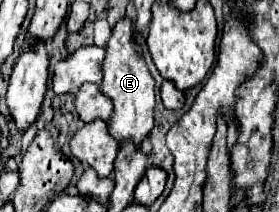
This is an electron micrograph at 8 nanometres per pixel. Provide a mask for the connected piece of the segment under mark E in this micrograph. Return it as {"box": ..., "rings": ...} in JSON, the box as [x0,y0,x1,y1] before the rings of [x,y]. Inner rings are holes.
{"box":[101,18,155,144],"rings":[[[123,18],[115,24],[113,34],[107,42],[107,54],[103,60],[103,82],[101,92],[107,94],[113,100],[113,116],[109,122],[109,132],[115,140],[133,140],[135,144],[141,144],[141,140],[151,132],[153,128],[153,108],[155,108],[155,80],[151,72],[147,70],[145,58],[141,54],[139,44],[135,44],[133,34],[133,22],[129,18]]]}

